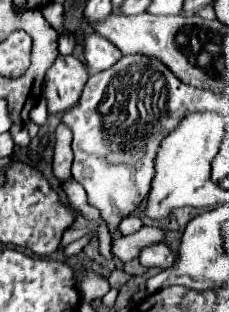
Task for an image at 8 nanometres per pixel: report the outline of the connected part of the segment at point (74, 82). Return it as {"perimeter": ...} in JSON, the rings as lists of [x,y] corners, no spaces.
{"perimeter":[[[58,55],[54,67],[48,69],[42,87],[42,97],[46,99],[48,113],[62,113],[74,107],[86,81],[88,71],[80,59],[74,55]]]}

